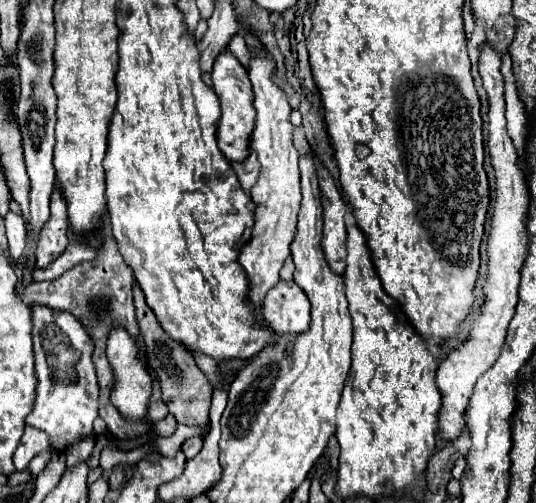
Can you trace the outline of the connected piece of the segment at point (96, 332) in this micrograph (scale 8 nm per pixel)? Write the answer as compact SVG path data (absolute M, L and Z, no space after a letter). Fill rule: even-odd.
M106 234L104 242L96 250L96 258L92 262L80 262L74 268L70 268L68 272L64 272L62 276L58 276L54 280L46 280L46 282L32 282L20 292L20 300L30 308L38 304L38 306L46 306L50 310L66 310L66 312L74 314L82 322L82 326L86 328L90 338L94 340L96 348L92 354L92 362L94 362L94 368L98 374L98 384L100 384L100 418L106 422L108 432L112 432L116 438L134 438L144 432L144 424L124 424L124 420L120 420L120 414L112 408L112 404L108 400L110 386L112 386L112 368L104 354L106 338L114 324L124 324L128 328L128 332L138 340L142 354L144 354L144 344L138 338L140 332L138 332L136 318L134 318L132 284L134 284L132 268L128 268L126 260L120 256L114 236ZM98 298L100 298L100 308L98 308Z

